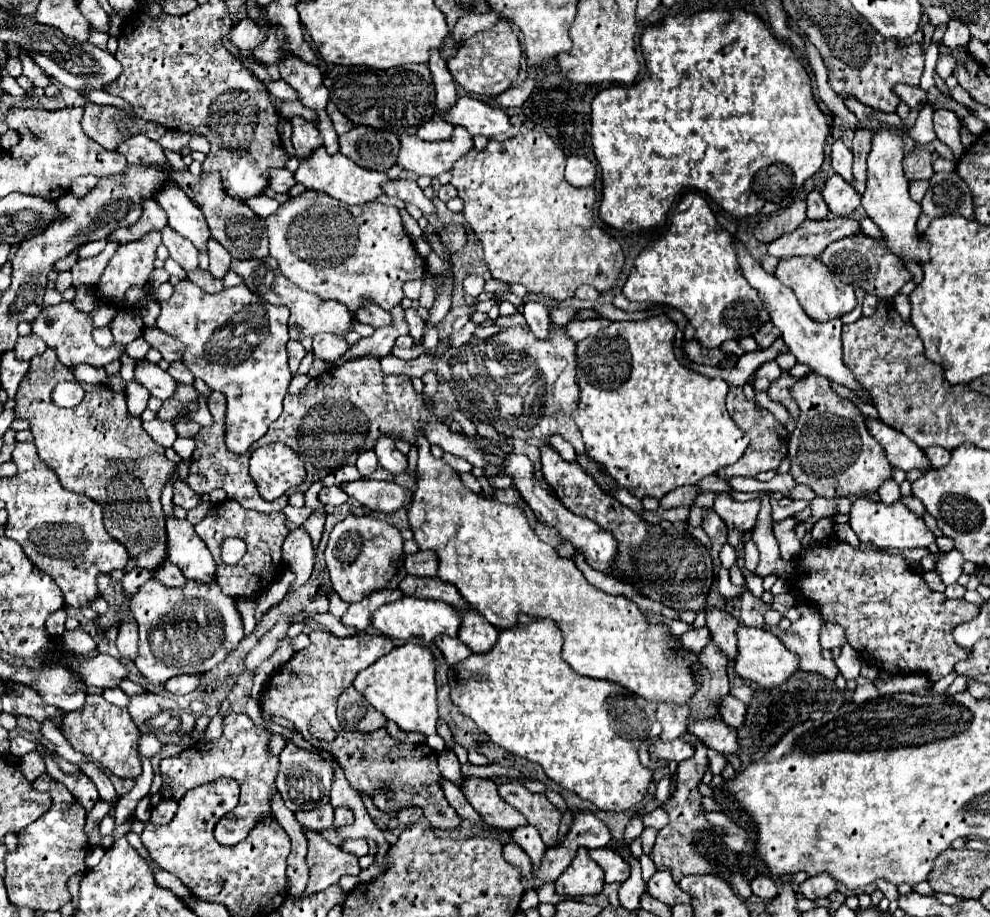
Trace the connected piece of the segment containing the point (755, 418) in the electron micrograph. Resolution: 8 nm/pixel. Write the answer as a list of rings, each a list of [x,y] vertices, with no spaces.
[[[731,387],[729,389],[729,395],[727,395],[727,411],[729,415],[733,417],[733,421],[749,435],[751,443],[745,451],[745,455],[735,463],[735,465],[729,465],[721,471],[721,477],[727,479],[727,477],[755,477],[757,473],[761,471],[771,471],[771,469],[777,469],[783,461],[783,443],[785,443],[785,449],[787,449],[787,429],[785,425],[781,425],[773,413],[769,413],[767,409],[761,409],[757,405],[755,399],[747,399],[743,395],[743,389],[741,387]]]

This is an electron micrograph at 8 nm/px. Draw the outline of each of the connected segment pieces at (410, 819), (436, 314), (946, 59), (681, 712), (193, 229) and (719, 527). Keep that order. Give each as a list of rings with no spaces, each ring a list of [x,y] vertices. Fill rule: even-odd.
[[[409,807],[409,809],[403,809],[403,811],[397,813],[397,819],[399,819],[399,823],[403,823],[403,825],[417,823],[417,821],[421,821],[421,817],[423,817],[423,811],[421,811],[419,807]]]
[[[443,275],[443,283],[439,287],[439,297],[435,299],[433,307],[429,309],[431,319],[427,321],[427,325],[437,325],[439,321],[443,321],[443,317],[449,311],[449,307],[451,307],[451,281]]]
[[[939,55],[939,61],[937,61],[937,73],[941,75],[941,79],[947,79],[953,69],[955,69],[955,57],[953,55]]]
[[[669,703],[657,705],[657,719],[659,719],[661,727],[663,727],[661,739],[671,741],[671,739],[681,737],[685,733],[687,715],[689,715],[687,705],[681,705],[681,707],[675,707],[675,705],[669,705]]]
[[[173,183],[163,187],[155,199],[167,213],[169,227],[189,239],[199,251],[207,251],[211,231],[199,207],[193,205],[193,201]]]
[[[707,511],[705,519],[703,519],[703,529],[711,539],[711,549],[715,553],[719,553],[721,547],[727,543],[727,527],[725,527],[723,519],[715,511]]]

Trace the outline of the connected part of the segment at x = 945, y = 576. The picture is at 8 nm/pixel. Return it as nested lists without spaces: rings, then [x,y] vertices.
[[[957,549],[943,553],[943,559],[937,563],[937,573],[945,585],[953,585],[959,579],[961,565],[963,565],[963,555]]]

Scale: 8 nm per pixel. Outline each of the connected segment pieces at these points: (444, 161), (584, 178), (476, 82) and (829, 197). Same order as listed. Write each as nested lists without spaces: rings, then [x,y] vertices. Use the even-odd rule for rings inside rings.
[[[455,127],[449,141],[423,141],[417,135],[401,137],[401,151],[397,165],[417,175],[439,177],[449,171],[457,159],[461,159],[469,149],[473,149],[473,139],[463,127]]]
[[[569,157],[567,159],[567,167],[565,167],[565,179],[573,185],[573,187],[591,187],[595,181],[595,165],[585,159],[585,157]]]
[[[501,19],[495,27],[481,31],[473,35],[471,39],[463,41],[457,55],[447,61],[447,67],[455,81],[469,93],[481,95],[481,97],[495,97],[507,91],[513,81],[517,79],[519,71],[519,61],[521,61],[521,45],[517,35],[511,31],[511,25]]]
[[[831,175],[821,193],[829,211],[837,217],[847,217],[861,205],[861,193],[839,175]]]

